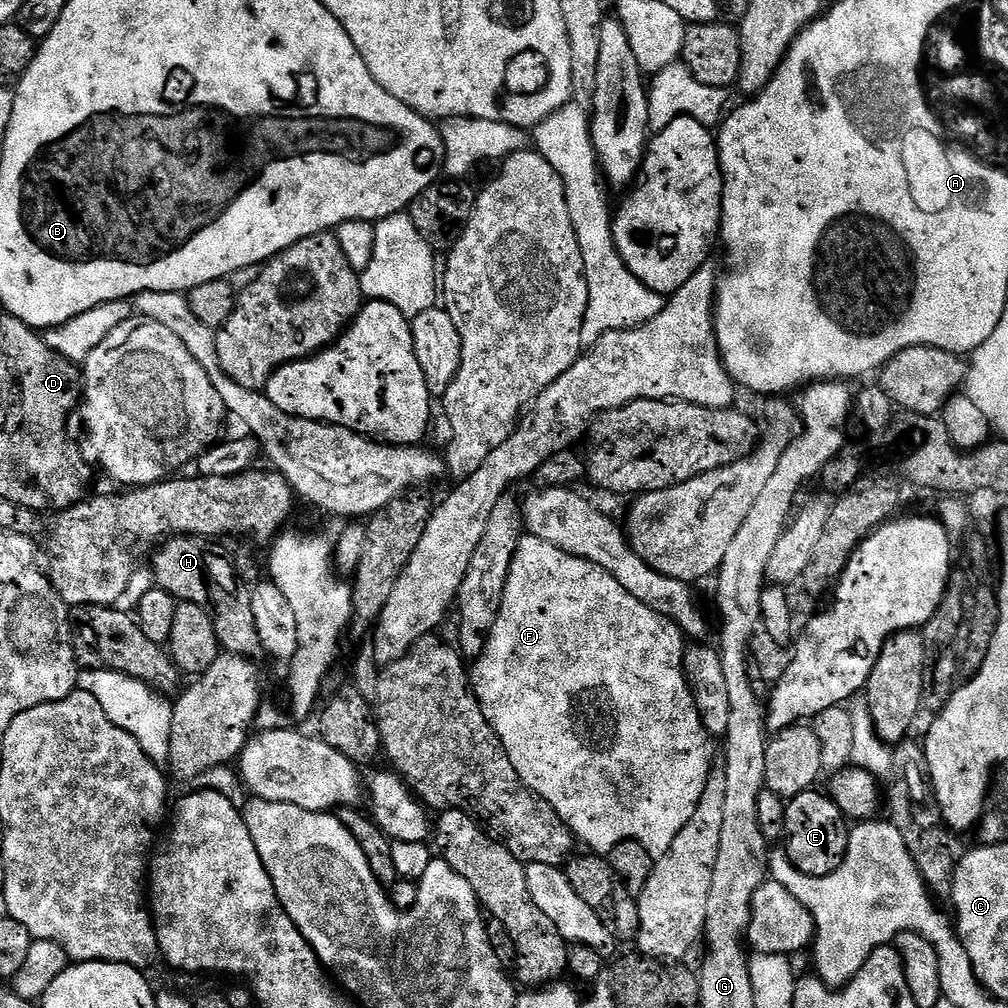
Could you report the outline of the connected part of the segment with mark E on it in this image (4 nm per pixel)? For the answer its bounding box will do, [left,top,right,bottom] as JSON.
[782,790,849,876]

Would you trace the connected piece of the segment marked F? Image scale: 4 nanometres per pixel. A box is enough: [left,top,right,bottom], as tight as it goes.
[470,535,714,858]

